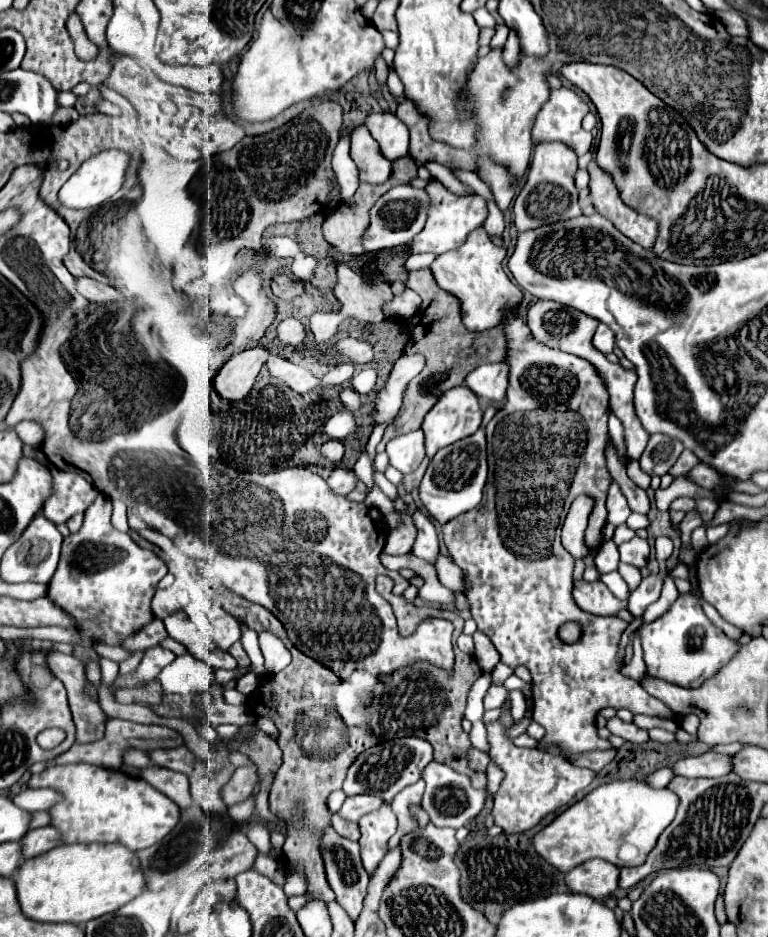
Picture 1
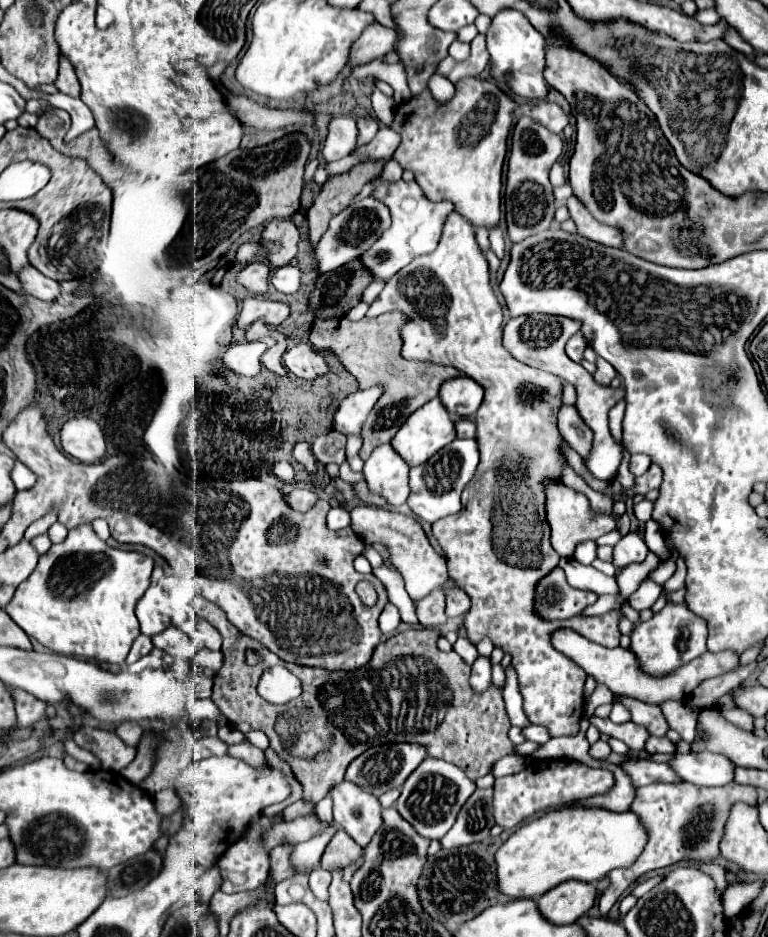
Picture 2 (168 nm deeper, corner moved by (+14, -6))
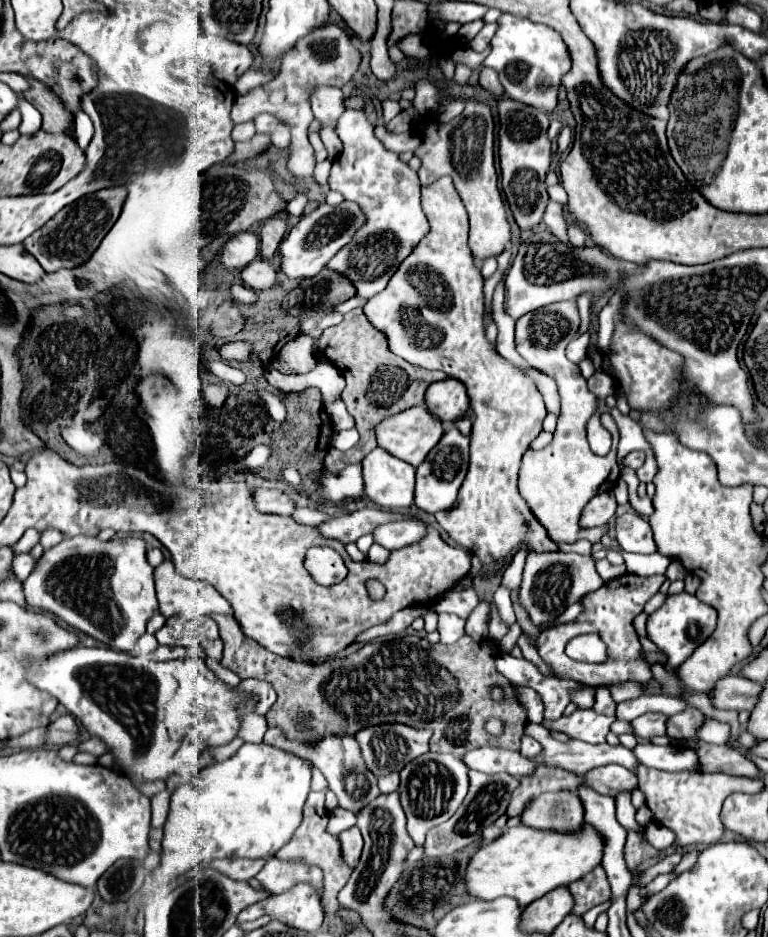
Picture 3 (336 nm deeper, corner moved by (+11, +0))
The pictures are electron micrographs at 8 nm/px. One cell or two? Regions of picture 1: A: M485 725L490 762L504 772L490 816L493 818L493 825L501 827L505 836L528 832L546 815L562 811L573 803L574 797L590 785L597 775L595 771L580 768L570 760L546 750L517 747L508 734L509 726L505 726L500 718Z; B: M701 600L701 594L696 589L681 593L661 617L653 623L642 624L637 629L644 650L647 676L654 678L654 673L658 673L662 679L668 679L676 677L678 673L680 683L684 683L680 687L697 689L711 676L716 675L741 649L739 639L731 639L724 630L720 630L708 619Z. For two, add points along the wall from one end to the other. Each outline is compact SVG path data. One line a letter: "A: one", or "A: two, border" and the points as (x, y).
A: one
B: one

